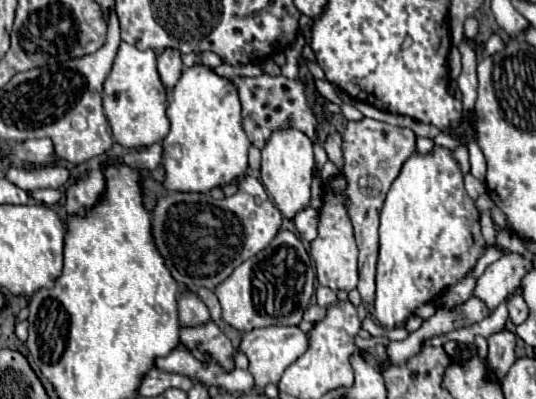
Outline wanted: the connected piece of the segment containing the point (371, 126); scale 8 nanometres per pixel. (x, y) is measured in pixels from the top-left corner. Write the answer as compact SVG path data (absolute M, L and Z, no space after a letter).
M360 119L360 121L348 121L344 131L344 167L342 175L348 177L348 197L350 207L348 215L354 225L356 243L360 249L358 257L358 291L362 295L364 303L374 303L374 275L376 275L376 259L378 259L378 219L380 209L384 205L386 193L392 185L392 181L398 177L402 163L416 151L416 135L410 129L394 127L376 119Z

